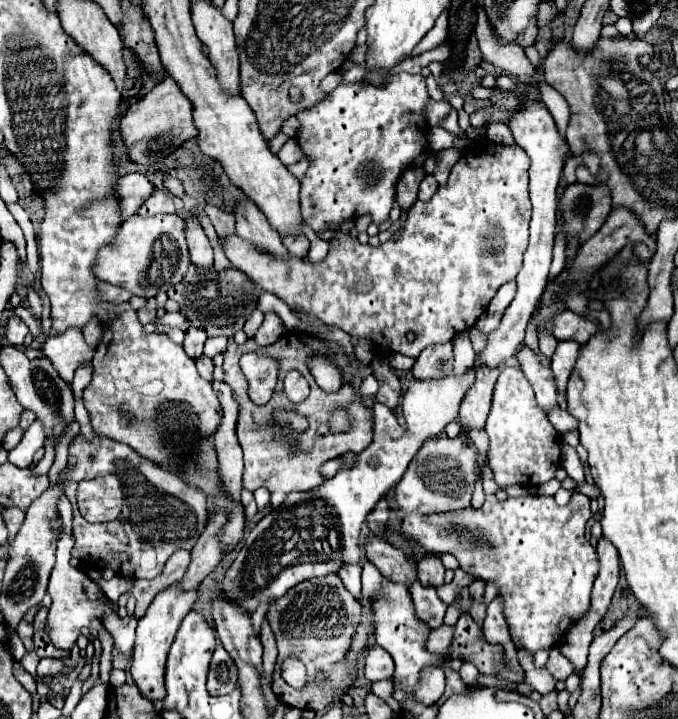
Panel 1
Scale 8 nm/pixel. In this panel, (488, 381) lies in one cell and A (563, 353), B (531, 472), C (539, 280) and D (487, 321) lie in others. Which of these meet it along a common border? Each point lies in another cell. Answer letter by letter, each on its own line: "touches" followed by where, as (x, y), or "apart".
A: apart
B: touches (492, 398)
C: touches (487, 366)
D: apart

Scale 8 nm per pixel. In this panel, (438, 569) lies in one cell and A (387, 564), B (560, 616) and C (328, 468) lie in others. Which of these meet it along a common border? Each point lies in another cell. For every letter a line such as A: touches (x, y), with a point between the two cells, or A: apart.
A: touches (416, 570)
B: touches (432, 554)
C: apart

